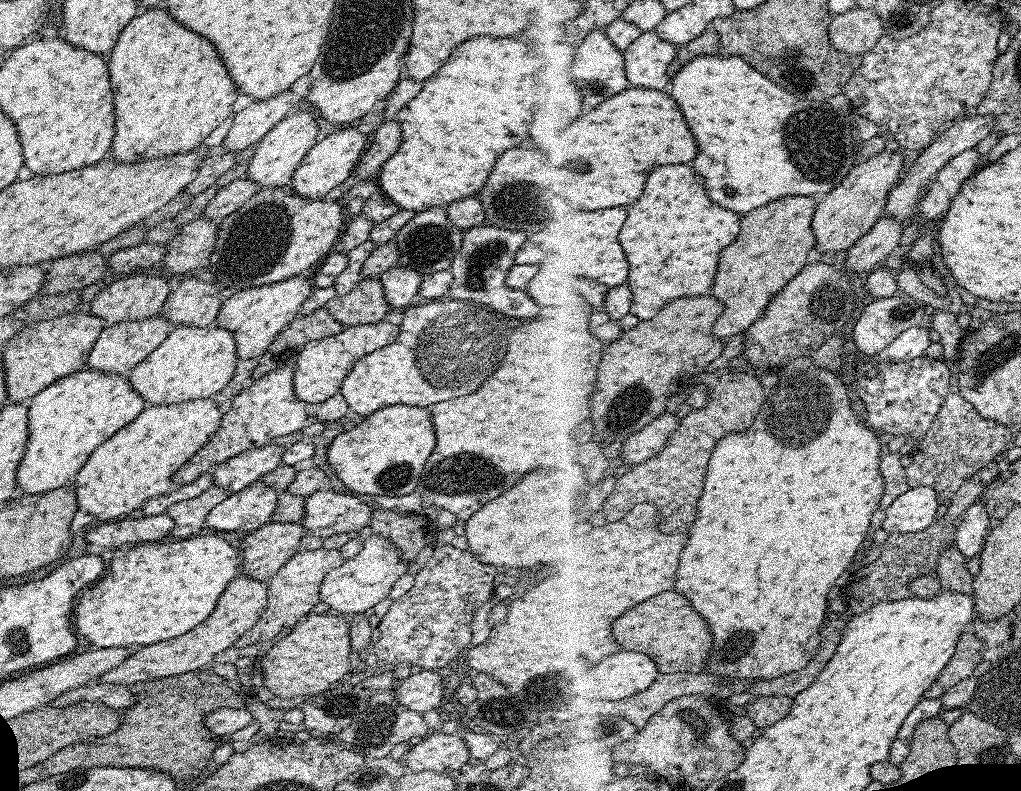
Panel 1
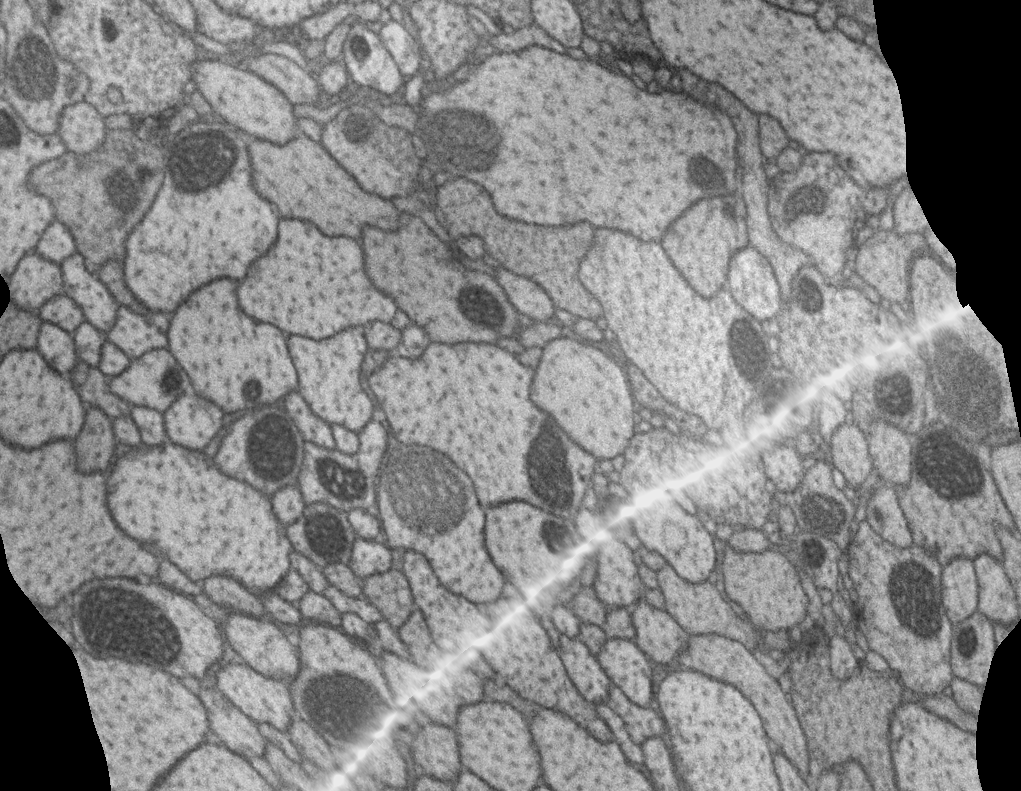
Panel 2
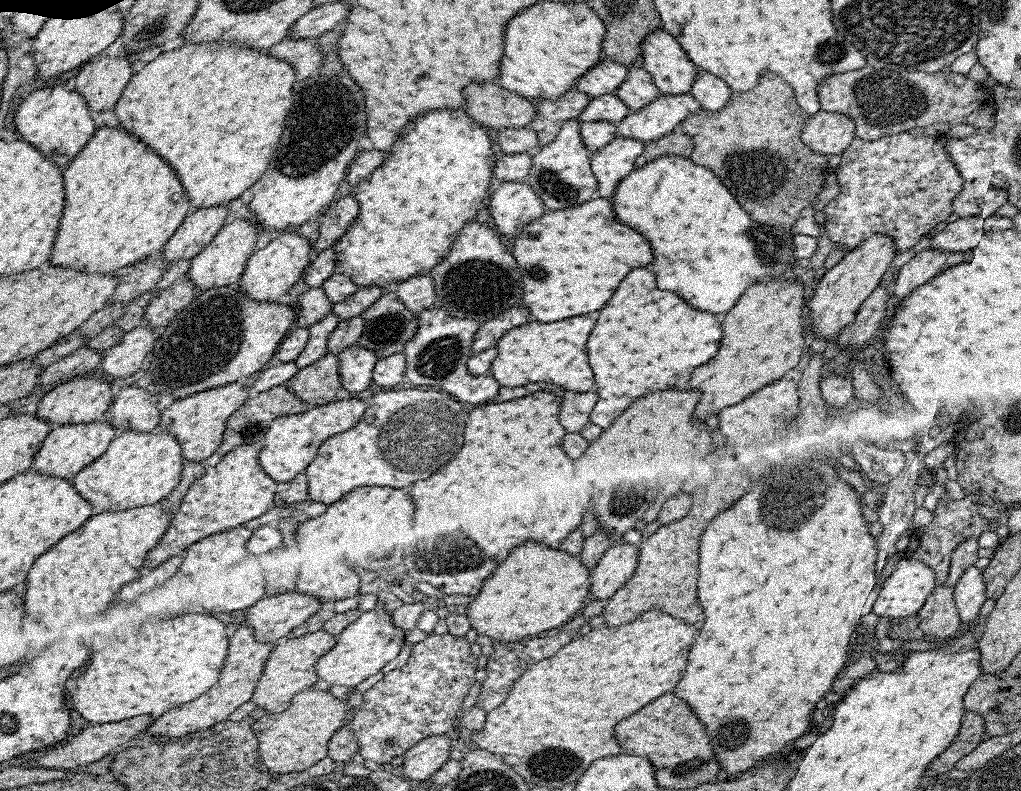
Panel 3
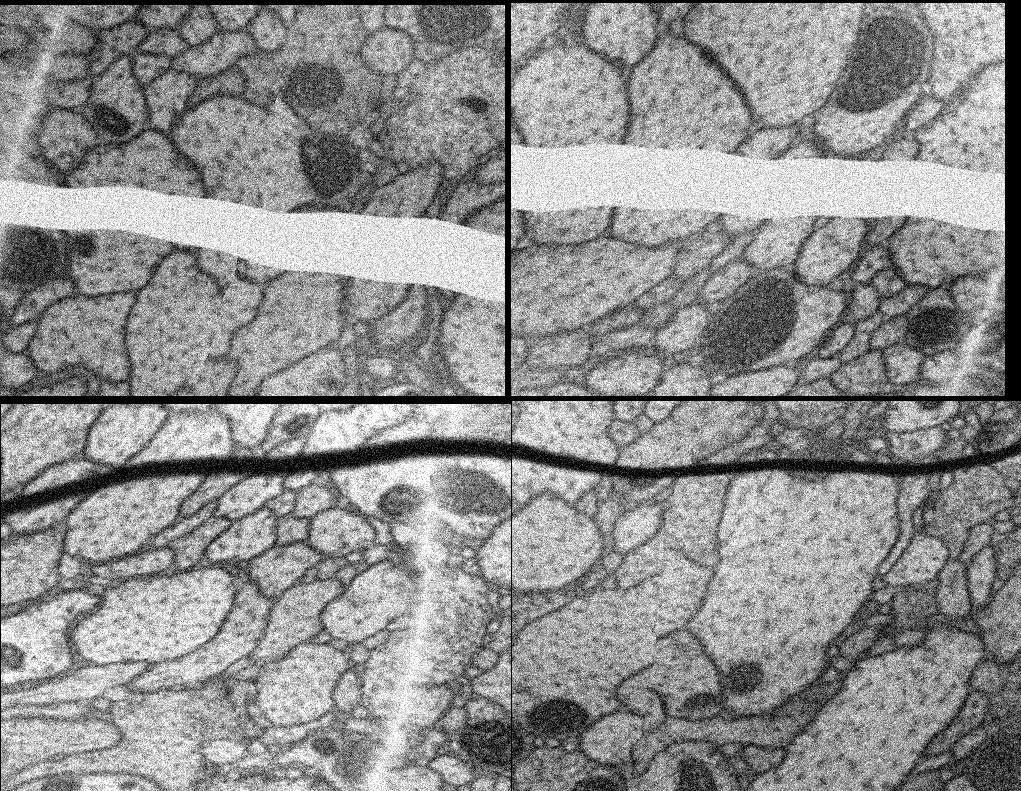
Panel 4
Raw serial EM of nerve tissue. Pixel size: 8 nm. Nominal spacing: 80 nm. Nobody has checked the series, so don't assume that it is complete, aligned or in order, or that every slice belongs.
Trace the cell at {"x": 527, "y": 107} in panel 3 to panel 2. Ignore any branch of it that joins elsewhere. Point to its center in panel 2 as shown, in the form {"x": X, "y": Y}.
{"x": 95, "y": 446}

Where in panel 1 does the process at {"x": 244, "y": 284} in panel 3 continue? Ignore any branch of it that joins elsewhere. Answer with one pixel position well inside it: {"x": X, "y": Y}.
{"x": 327, "y": 164}

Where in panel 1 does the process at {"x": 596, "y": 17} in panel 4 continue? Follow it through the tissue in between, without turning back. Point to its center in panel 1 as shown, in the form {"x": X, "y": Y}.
{"x": 98, "y": 9}

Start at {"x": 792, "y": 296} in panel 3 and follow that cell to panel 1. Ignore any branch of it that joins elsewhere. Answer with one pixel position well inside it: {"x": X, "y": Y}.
{"x": 772, "y": 247}

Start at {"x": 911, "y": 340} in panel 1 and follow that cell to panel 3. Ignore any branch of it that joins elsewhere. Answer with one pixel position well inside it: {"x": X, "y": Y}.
{"x": 879, "y": 465}

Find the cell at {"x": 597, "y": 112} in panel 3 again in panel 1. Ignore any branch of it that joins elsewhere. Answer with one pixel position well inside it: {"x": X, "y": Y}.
{"x": 646, "y": 13}

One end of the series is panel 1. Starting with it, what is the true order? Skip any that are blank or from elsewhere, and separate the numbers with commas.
1, 2, 4, 3

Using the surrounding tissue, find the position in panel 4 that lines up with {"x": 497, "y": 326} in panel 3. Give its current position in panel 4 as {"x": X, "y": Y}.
{"x": 37, "y": 296}

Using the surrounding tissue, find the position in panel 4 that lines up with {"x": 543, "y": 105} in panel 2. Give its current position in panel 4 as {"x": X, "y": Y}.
{"x": 836, "y": 539}

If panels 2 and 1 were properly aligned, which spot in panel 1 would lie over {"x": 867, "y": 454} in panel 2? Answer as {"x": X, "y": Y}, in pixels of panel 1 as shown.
{"x": 431, "y": 773}

